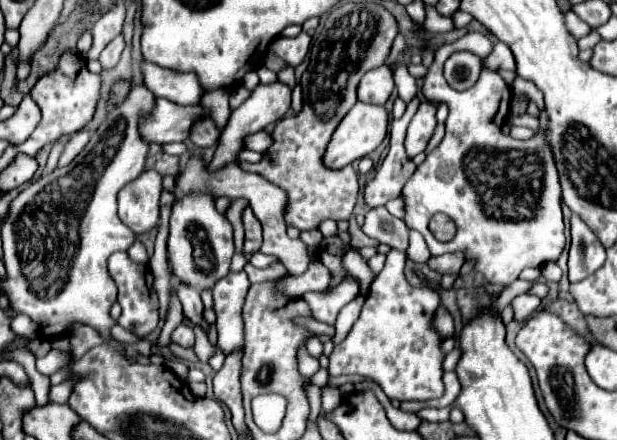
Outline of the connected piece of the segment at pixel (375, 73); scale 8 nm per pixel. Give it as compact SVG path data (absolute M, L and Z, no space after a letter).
M388 65L368 71L358 85L358 101L384 105L394 91L394 77Z

